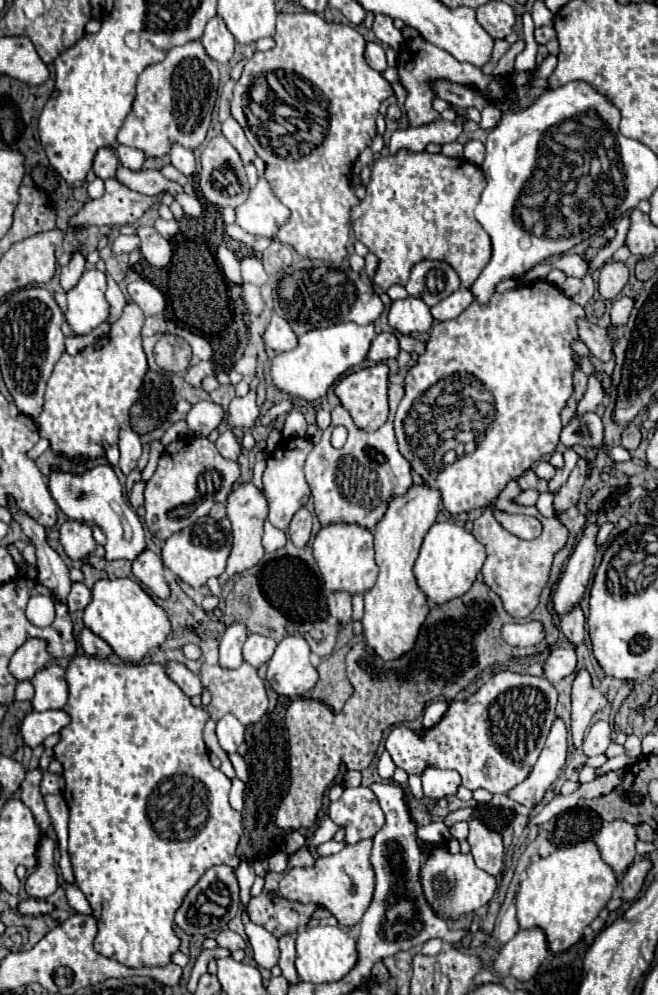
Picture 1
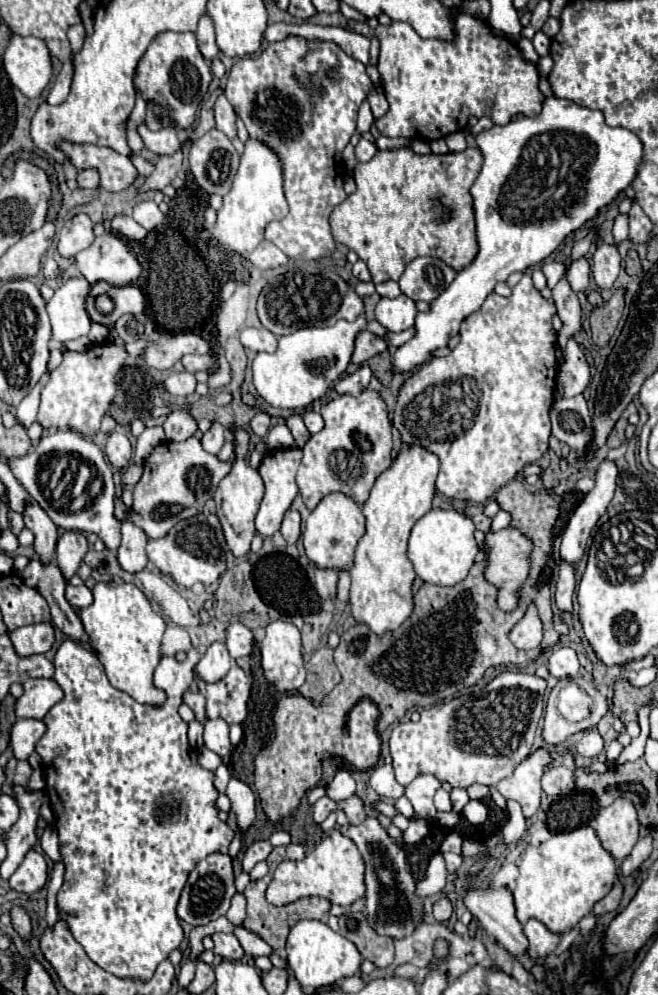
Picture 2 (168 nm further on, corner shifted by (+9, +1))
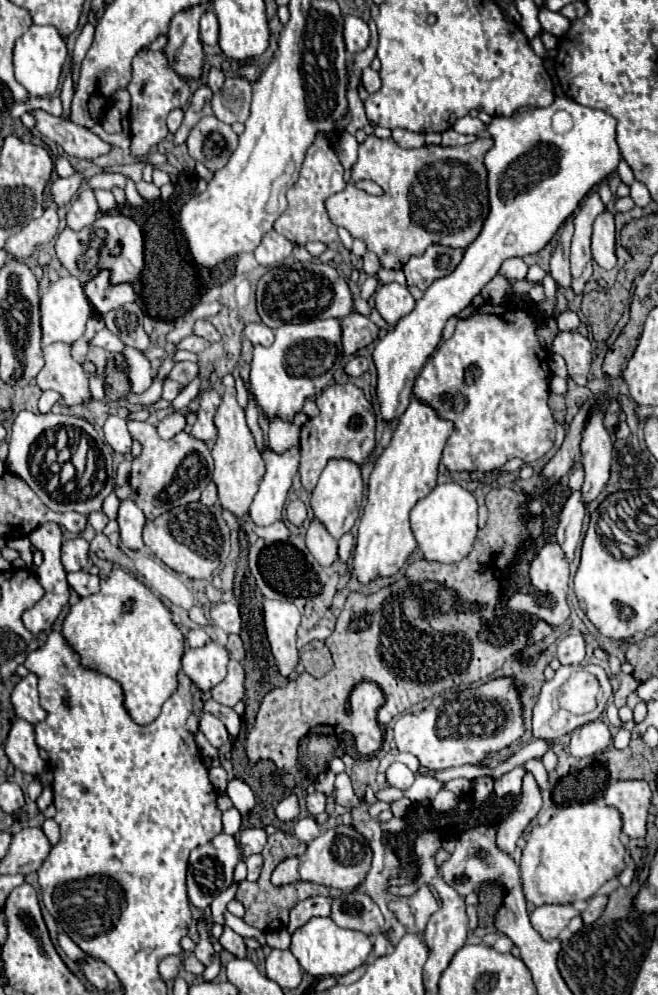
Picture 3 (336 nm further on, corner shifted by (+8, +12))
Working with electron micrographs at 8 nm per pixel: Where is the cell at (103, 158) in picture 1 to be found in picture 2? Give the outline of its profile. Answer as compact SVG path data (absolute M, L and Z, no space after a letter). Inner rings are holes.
M86 169L86 171L80 171L80 173L78 173L78 185L80 185L82 189L96 189L98 183L100 183L98 171Z

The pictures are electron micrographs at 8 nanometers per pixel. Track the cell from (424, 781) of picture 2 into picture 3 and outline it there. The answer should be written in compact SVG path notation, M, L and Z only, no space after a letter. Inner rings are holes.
M401 762L391 764L387 768L385 776L387 776L387 784L393 786L393 788L399 788L399 790L407 790L413 784L413 780L415 780L415 774Z

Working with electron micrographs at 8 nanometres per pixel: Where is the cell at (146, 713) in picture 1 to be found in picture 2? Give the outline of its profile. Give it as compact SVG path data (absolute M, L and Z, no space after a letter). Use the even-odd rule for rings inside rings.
M66 639L56 657L54 657L54 681L62 687L64 691L64 701L60 701L58 705L54 705L46 717L46 733L42 735L42 739L36 743L36 751L42 757L42 765L44 765L44 773L46 773L46 795L52 803L52 811L56 815L56 829L58 829L58 837L60 837L60 853L62 853L62 861L66 867L64 873L64 885L58 891L58 909L62 919L68 923L74 939L84 947L84 951L88 953L88 957L100 965L104 971L114 973L116 977L140 977L140 979L150 979L158 967L160 961L164 961L170 951L178 949L178 945L182 943L184 931L180 927L180 921L176 917L176 903L180 897L180 891L188 879L188 873L196 867L196 863L200 859L204 859L206 855L212 853L228 853L228 847L234 839L234 831L218 819L218 807L216 807L216 799L218 799L218 789L214 787L214 773L208 769L202 769L198 763L198 750L190 746L188 740L188 723L178 715L178 707L182 703L182 693L188 689L188 685L192 685L194 681L194 665L198 663L200 655L196 649L188 651L186 661L178 661L174 657L162 657L156 671L154 671L154 687L162 689L166 693L166 701L162 705L140 705L138 701L134 701L130 695L126 695L124 691L118 691L116 687L110 685L104 667L100 663L100 659L86 649L84 645Z

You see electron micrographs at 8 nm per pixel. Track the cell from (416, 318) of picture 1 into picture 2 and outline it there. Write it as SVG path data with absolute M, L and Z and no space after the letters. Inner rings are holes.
M400 295L396 299L382 297L376 305L378 323L392 333L400 333L400 331L412 327L416 315L418 315L416 303L406 295Z

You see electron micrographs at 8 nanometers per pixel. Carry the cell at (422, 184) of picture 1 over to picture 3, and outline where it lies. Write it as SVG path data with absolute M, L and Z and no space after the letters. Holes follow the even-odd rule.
M371 134L359 146L359 158L351 166L351 178L349 178L345 190L341 190L341 192L337 192L337 194L333 194L333 196L327 198L325 206L327 206L329 218L331 218L331 222L335 226L347 228L353 238L361 238L367 244L367 250L371 250L371 252L377 254L377 258L381 260L381 266L383 268L403 268L403 264L411 256L421 256L425 252L425 248L431 246L431 244L441 244L441 246L451 246L451 248L467 248L467 244L471 244L471 240L475 240L475 236L479 236L479 232L483 228L483 220L487 218L487 168L483 168L483 156L489 152L489 148L491 148L491 138L477 138L475 142L465 144L465 146L421 146L421 148L407 150L407 148L401 148L393 138L381 140L375 134ZM359 180L373 180L373 182L377 182L385 190L385 194L383 196L371 196L365 190L359 190L355 186Z

